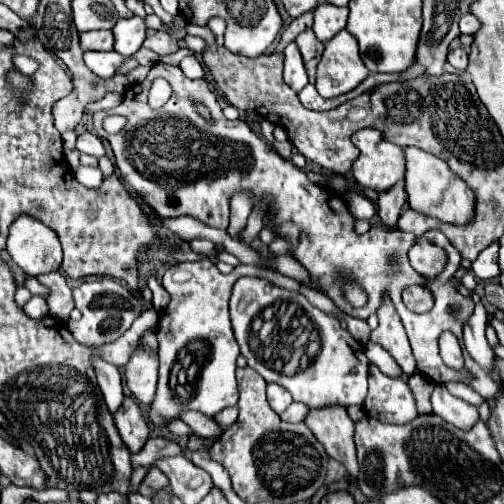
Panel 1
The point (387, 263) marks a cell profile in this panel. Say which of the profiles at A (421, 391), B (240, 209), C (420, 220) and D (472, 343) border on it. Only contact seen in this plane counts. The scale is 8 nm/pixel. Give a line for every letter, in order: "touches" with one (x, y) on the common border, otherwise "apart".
A: touches (426, 376)
B: touches (232, 197)
C: touches (406, 230)
D: touches (478, 363)

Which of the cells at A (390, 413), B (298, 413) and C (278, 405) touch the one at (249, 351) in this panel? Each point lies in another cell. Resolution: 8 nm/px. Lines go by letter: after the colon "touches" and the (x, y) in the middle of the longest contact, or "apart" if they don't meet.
A: touches (367, 384)
B: touches (302, 403)
C: touches (282, 387)

